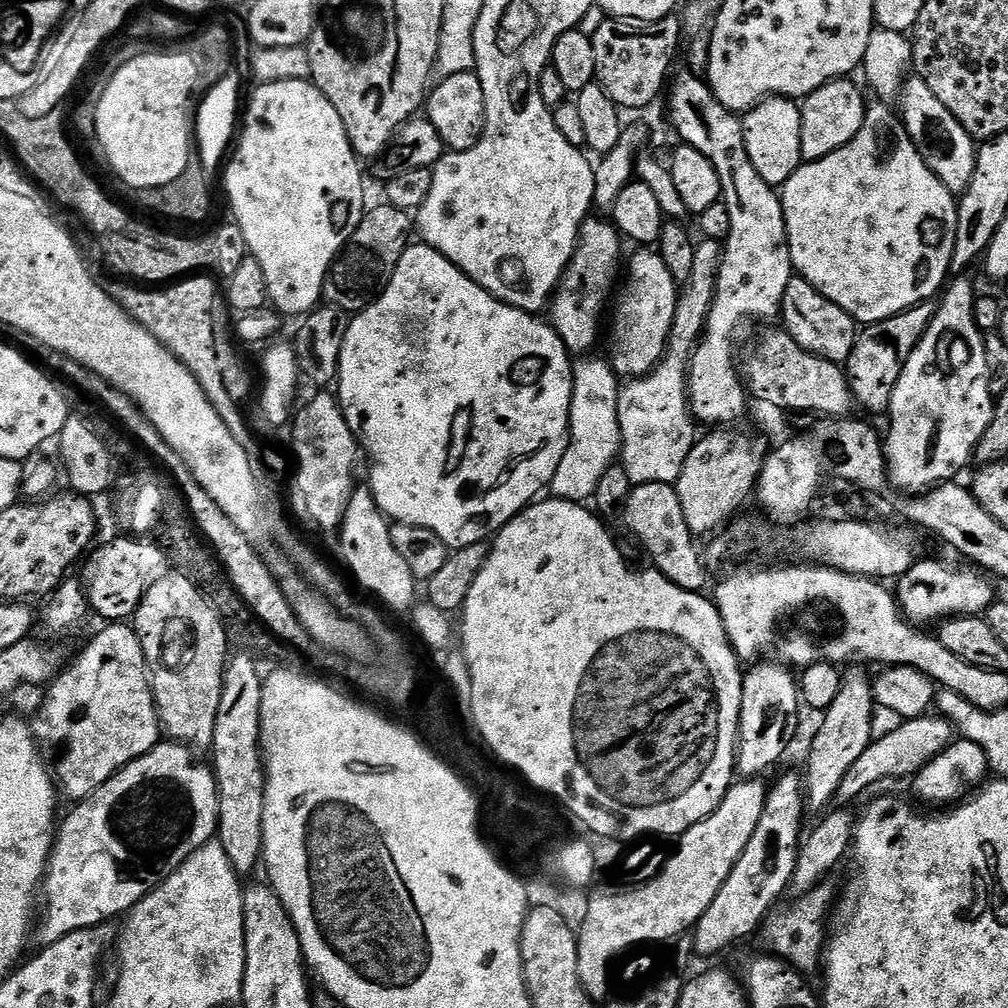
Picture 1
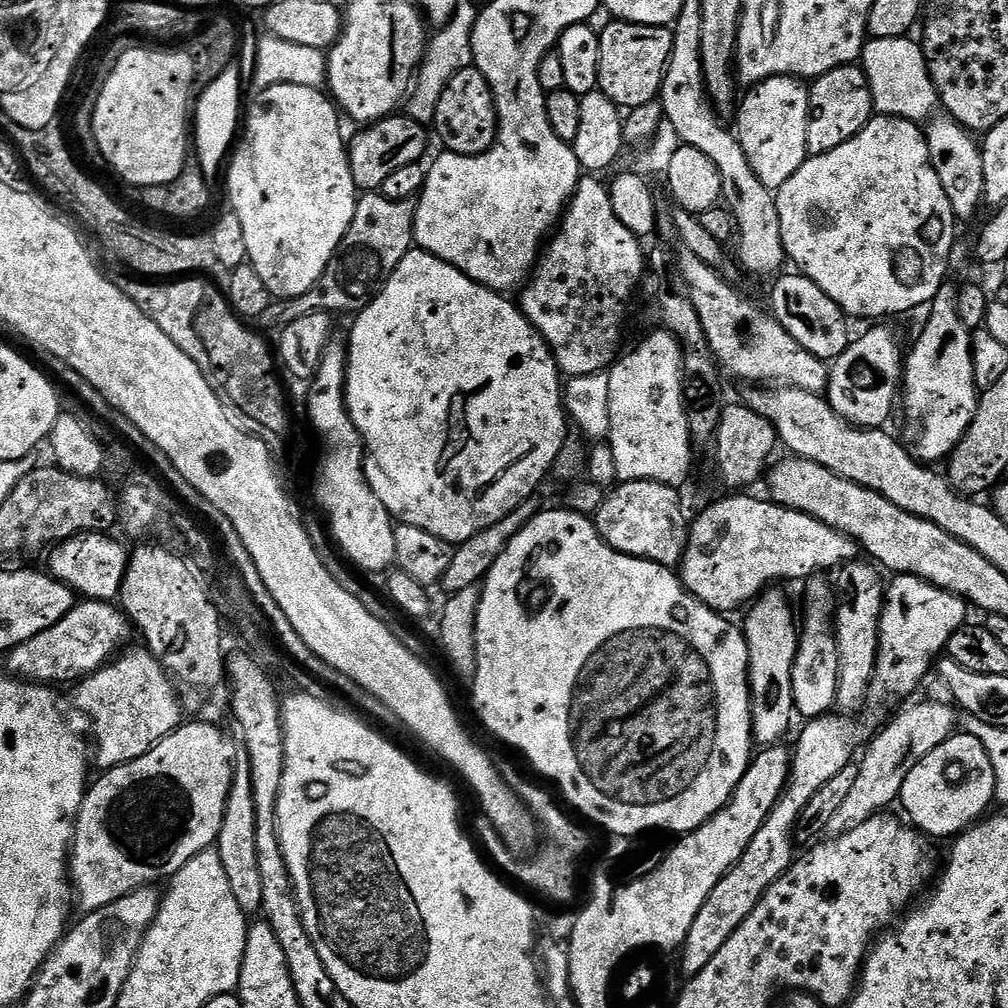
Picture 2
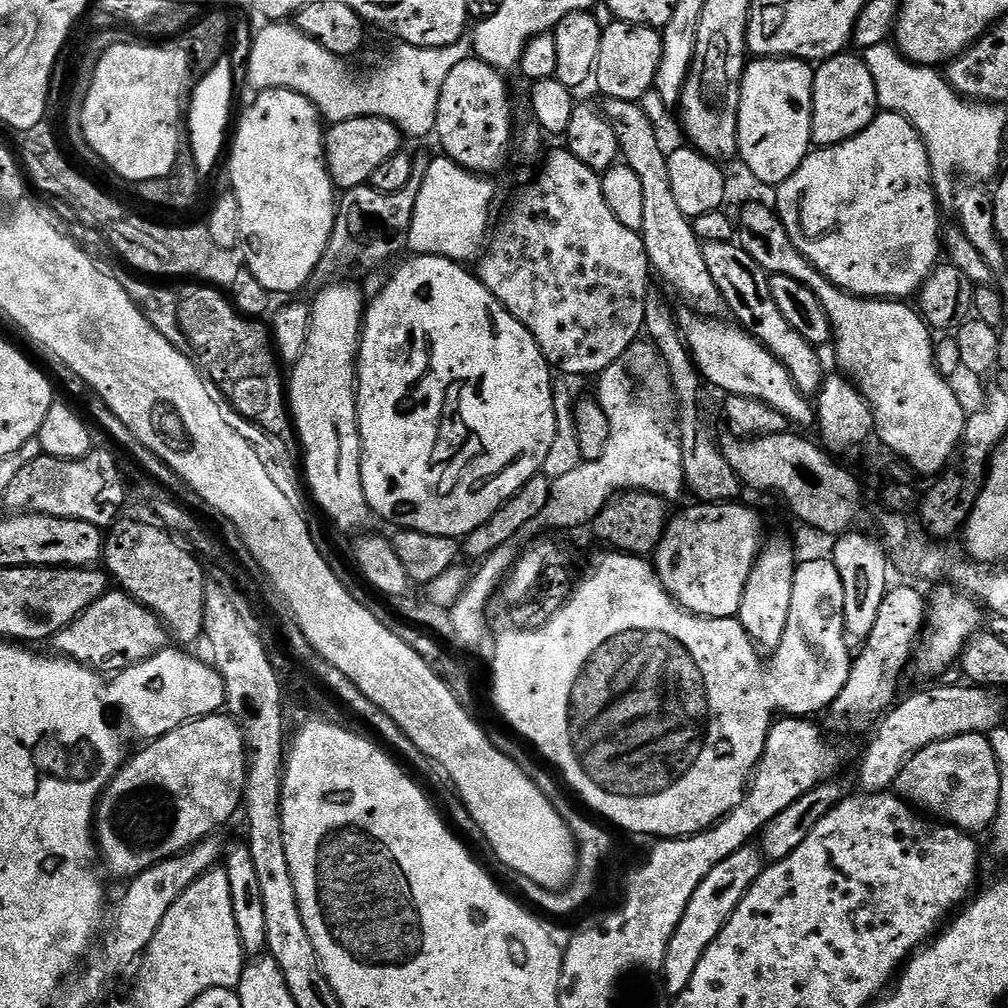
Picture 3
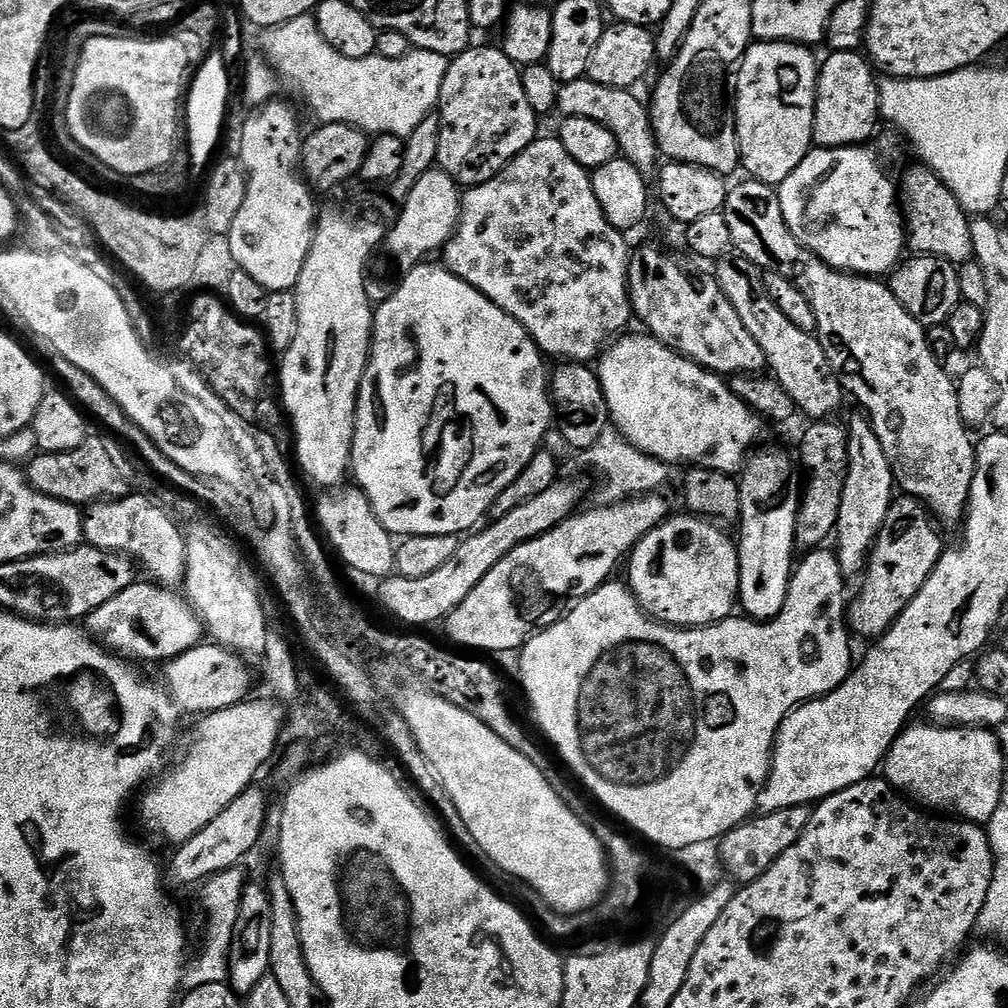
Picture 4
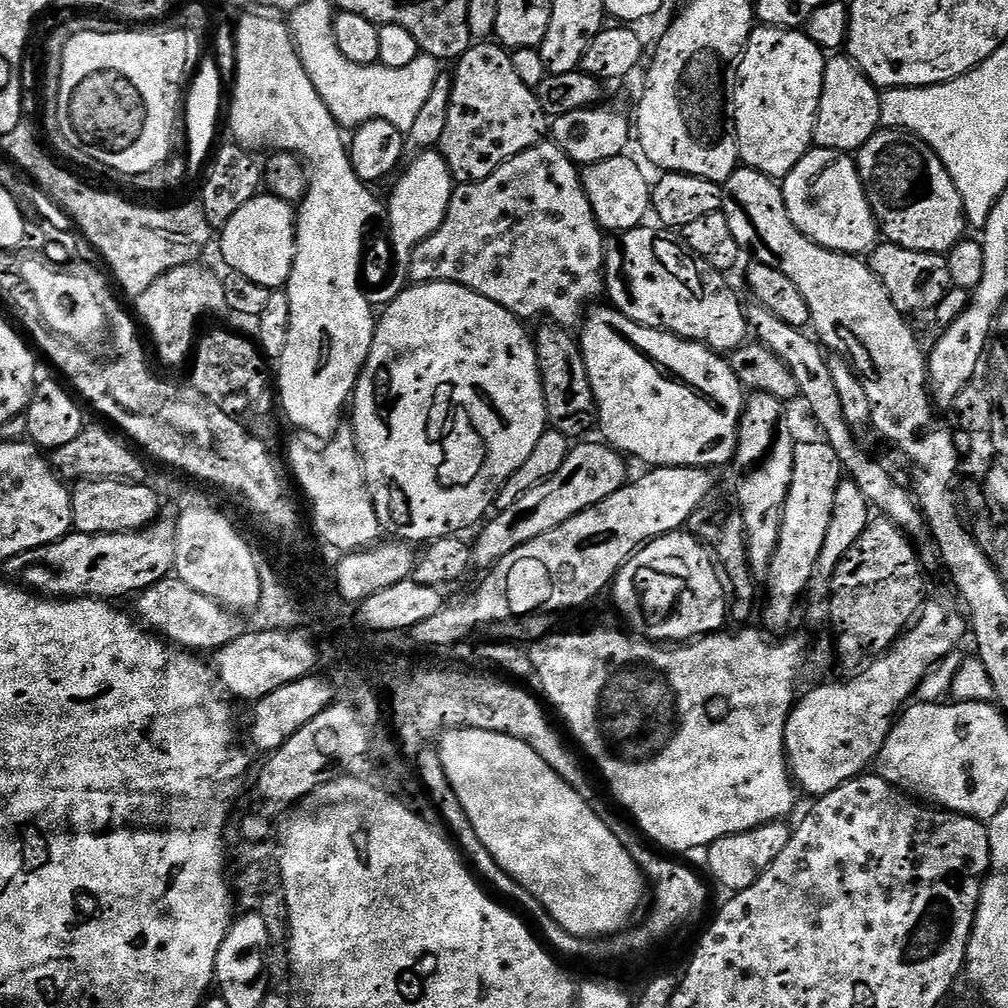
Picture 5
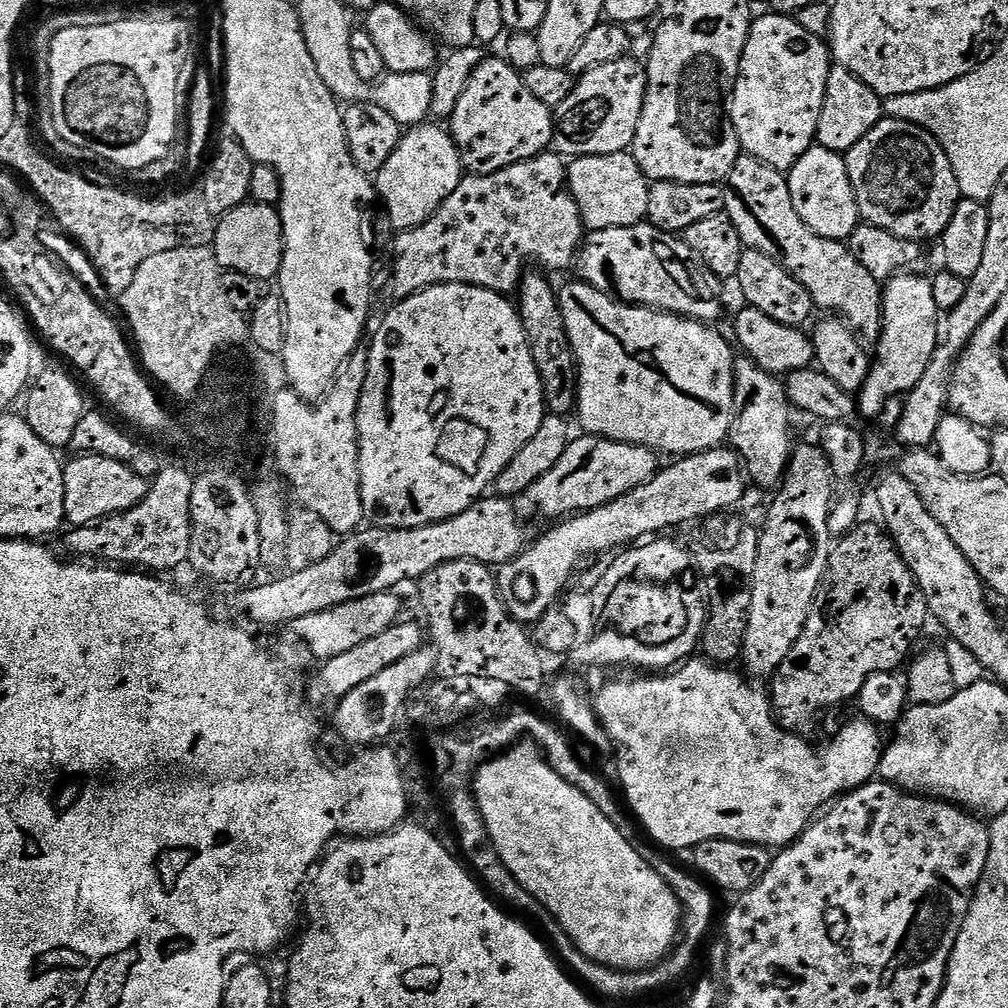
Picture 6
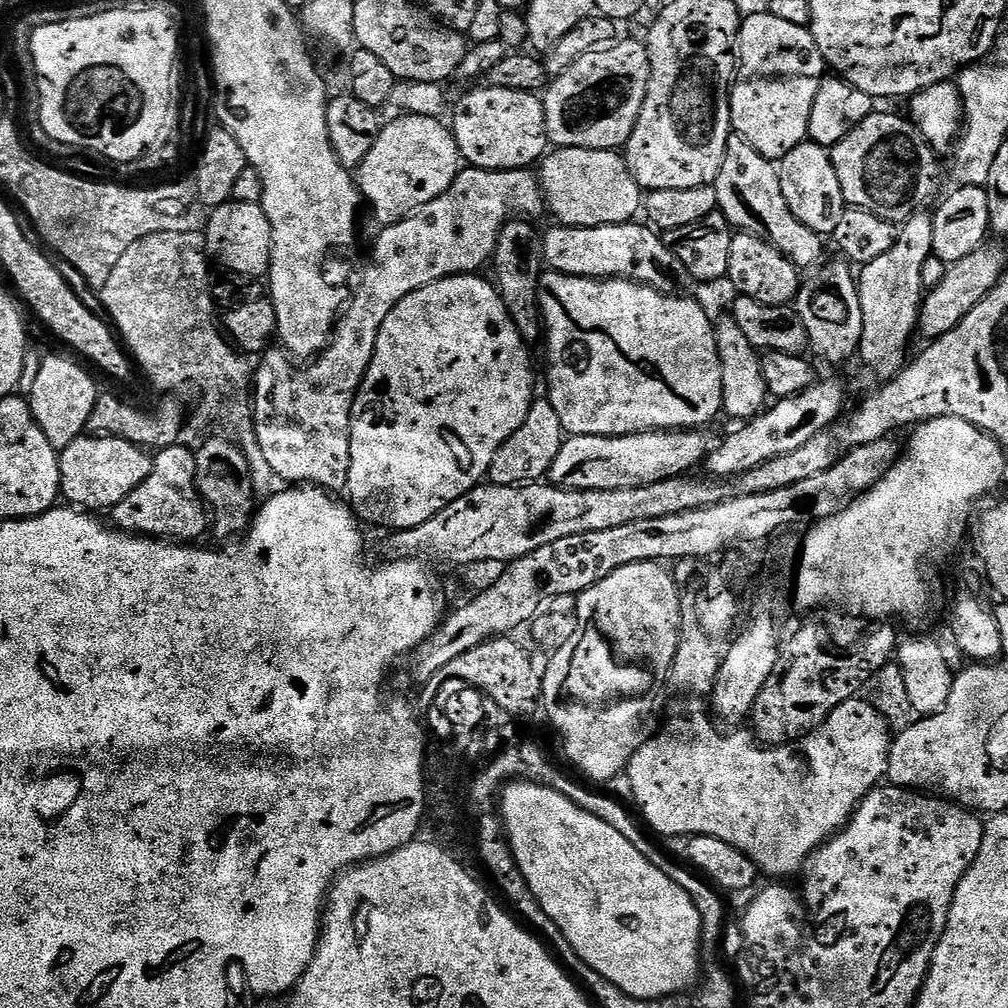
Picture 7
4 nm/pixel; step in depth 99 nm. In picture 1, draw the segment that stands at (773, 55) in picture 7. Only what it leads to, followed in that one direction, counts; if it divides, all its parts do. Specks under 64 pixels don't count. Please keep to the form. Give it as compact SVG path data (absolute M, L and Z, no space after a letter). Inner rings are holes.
M770 96L743 113L740 121L746 142L746 154L754 162L754 170L773 186L783 186L800 169L802 150L802 118L800 104L786 96Z

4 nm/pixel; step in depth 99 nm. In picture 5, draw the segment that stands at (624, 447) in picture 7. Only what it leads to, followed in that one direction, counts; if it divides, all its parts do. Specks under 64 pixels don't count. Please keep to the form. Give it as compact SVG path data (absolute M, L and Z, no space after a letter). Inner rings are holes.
M599 443L580 444L577 448L575 445L569 451L566 462L562 462L558 474L546 478L546 482L534 486L534 490L522 494L522 498L518 498L514 506L499 509L479 529L480 537L477 538L476 544L474 540L471 545L473 565L481 570L491 568L518 546L562 526L562 522L610 498L610 494L629 483L630 475L628 476L628 468L624 465L625 457L607 443Z

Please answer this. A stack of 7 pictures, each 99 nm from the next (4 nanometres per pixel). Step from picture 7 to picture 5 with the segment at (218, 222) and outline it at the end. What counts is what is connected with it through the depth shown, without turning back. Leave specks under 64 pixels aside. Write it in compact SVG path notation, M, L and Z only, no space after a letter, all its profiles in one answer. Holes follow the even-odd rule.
M258 194L230 222L226 222L218 236L220 252L231 271L246 274L250 282L273 290L285 287L296 258L296 218L293 205L271 194Z

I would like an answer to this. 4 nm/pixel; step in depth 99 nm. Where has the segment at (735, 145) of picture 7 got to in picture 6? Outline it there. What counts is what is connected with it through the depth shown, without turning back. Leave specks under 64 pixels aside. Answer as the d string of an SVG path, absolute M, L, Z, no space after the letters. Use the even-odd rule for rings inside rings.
M737 156L724 188L724 211L730 222L734 222L734 230L738 230L738 238L745 248L753 248L766 254L766 258L774 258L774 262L798 278L798 282L806 286L817 309L825 308L828 311L825 313L835 314L857 337L879 337L881 281L874 279L870 270L850 254L847 243L814 234L814 230L798 218L785 173L766 166L766 162L753 156Z

